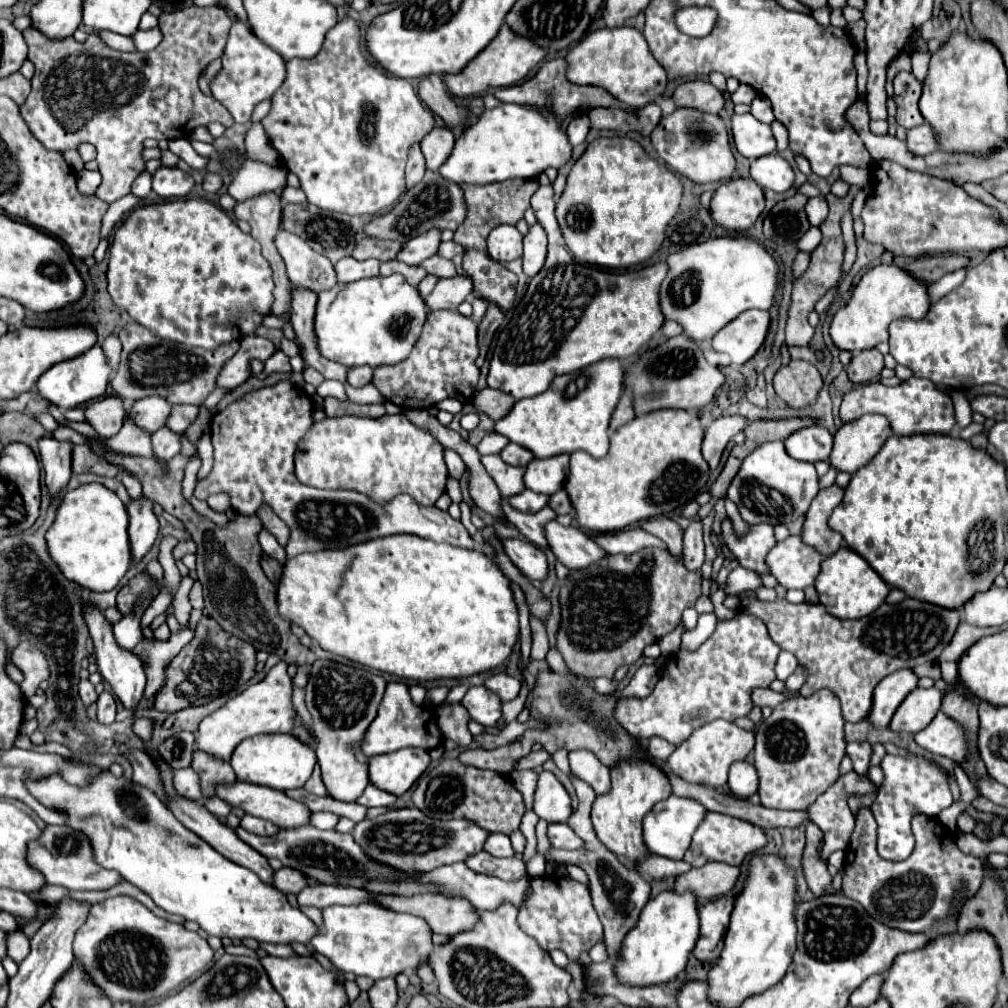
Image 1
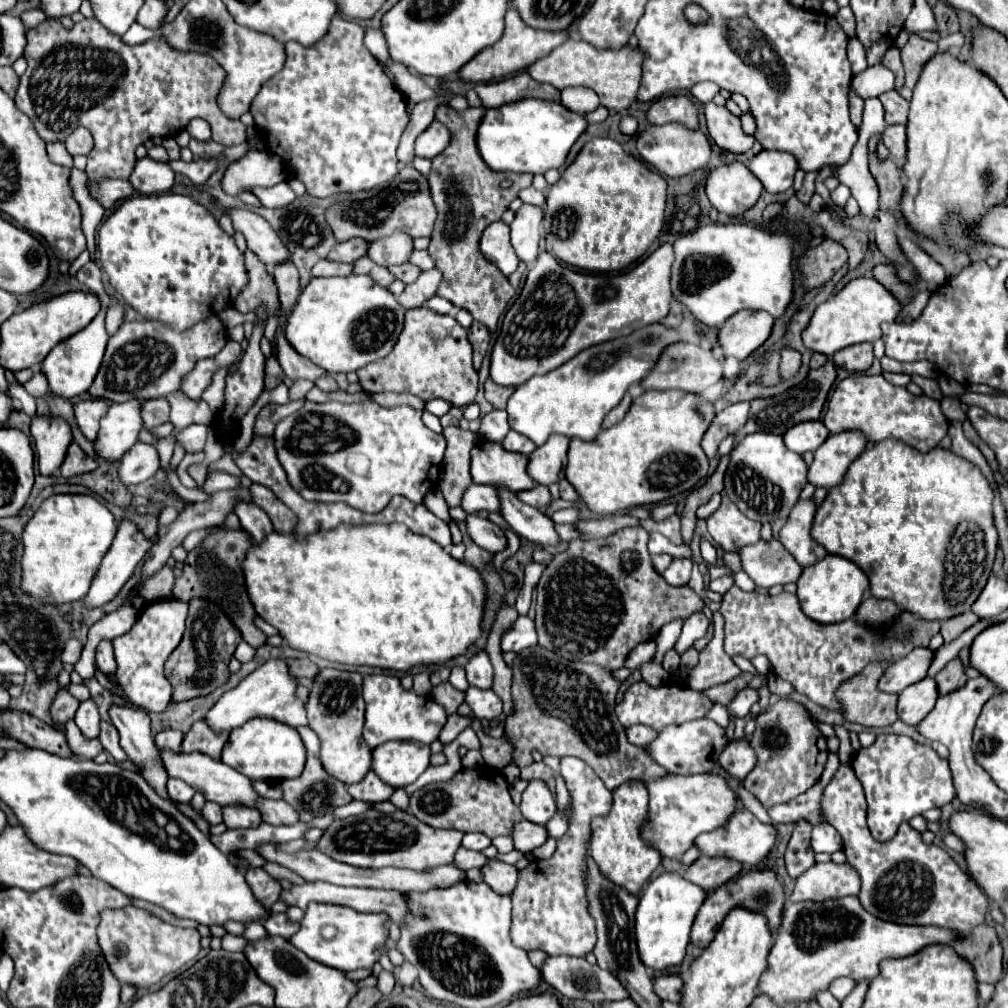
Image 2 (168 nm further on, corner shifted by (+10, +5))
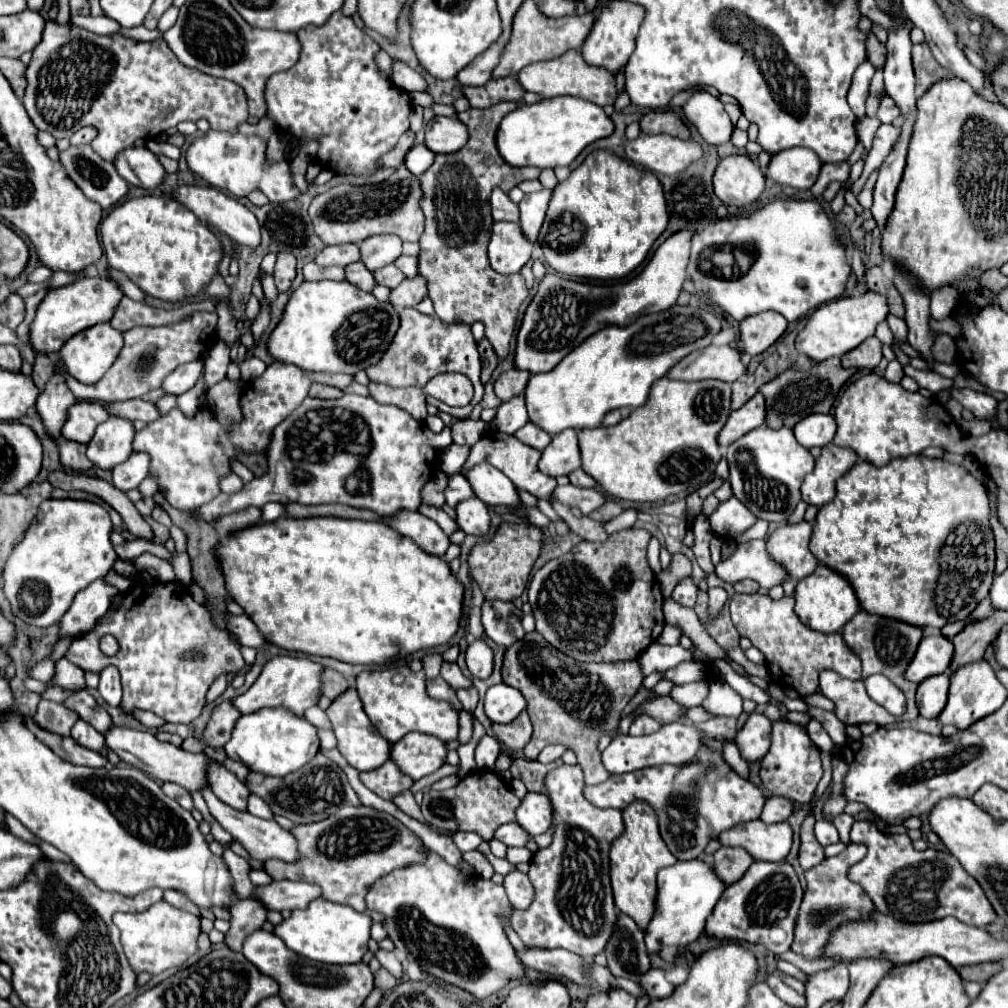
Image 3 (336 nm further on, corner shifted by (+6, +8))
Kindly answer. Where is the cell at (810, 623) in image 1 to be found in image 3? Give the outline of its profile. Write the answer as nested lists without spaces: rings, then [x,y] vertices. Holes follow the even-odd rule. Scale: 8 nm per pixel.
[[[735,594],[731,598],[731,620],[739,632],[751,640],[755,648],[765,654],[765,663],[773,682],[779,686],[791,686],[801,696],[809,696],[819,688],[819,674],[823,670],[835,670],[845,678],[861,678],[861,660],[859,656],[845,646],[847,642],[839,632],[823,634],[805,626],[793,610],[793,596],[783,596],[773,600],[769,594]]]

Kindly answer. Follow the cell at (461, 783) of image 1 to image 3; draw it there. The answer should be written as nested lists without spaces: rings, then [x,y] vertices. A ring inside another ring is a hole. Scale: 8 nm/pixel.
[[[475,770],[461,778],[459,784],[449,790],[427,790],[423,794],[421,812],[427,822],[439,828],[477,832],[485,840],[491,840],[499,826],[515,822],[515,810],[519,802],[521,800],[511,792],[509,784],[503,778],[499,778],[493,770]]]

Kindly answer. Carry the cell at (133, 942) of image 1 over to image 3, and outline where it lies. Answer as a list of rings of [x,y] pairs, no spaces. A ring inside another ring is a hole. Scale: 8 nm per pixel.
[[[165,900],[153,904],[149,910],[139,912],[139,914],[117,912],[113,916],[113,922],[121,932],[123,952],[129,964],[133,966],[135,974],[141,974],[141,972],[149,972],[153,976],[161,974],[163,970],[181,966],[189,956],[197,952],[197,938],[201,934],[199,918],[189,912],[169,906]]]

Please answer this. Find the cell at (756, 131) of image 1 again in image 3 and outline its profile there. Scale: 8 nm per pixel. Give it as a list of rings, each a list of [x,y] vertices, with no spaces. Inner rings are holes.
[[[707,92],[693,94],[685,106],[683,112],[687,120],[691,120],[705,142],[709,144],[725,144],[731,140],[733,134],[733,122],[723,110],[723,102]]]

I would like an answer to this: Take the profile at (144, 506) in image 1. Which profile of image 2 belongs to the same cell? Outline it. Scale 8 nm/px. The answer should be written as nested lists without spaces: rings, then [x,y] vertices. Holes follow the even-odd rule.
[[[123,519],[119,523],[119,531],[117,531],[117,535],[113,539],[113,545],[111,545],[109,553],[105,555],[105,559],[101,561],[101,565],[99,565],[95,577],[93,577],[93,585],[91,585],[89,593],[83,599],[83,605],[87,609],[95,609],[95,607],[101,607],[101,605],[109,603],[121,591],[121,587],[133,577],[135,567],[143,561],[143,557],[145,557],[145,553],[149,549],[151,549],[151,543],[141,535],[141,531],[137,529],[137,525],[133,521]]]

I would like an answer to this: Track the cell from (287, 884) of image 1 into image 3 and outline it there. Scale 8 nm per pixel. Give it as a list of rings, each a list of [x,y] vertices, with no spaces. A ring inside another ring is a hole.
[[[243,898],[243,900],[235,902],[229,908],[229,912],[231,912],[231,928],[225,934],[225,942],[229,948],[239,952],[243,940],[251,932],[261,928],[263,922],[267,920],[267,908],[257,898]]]

